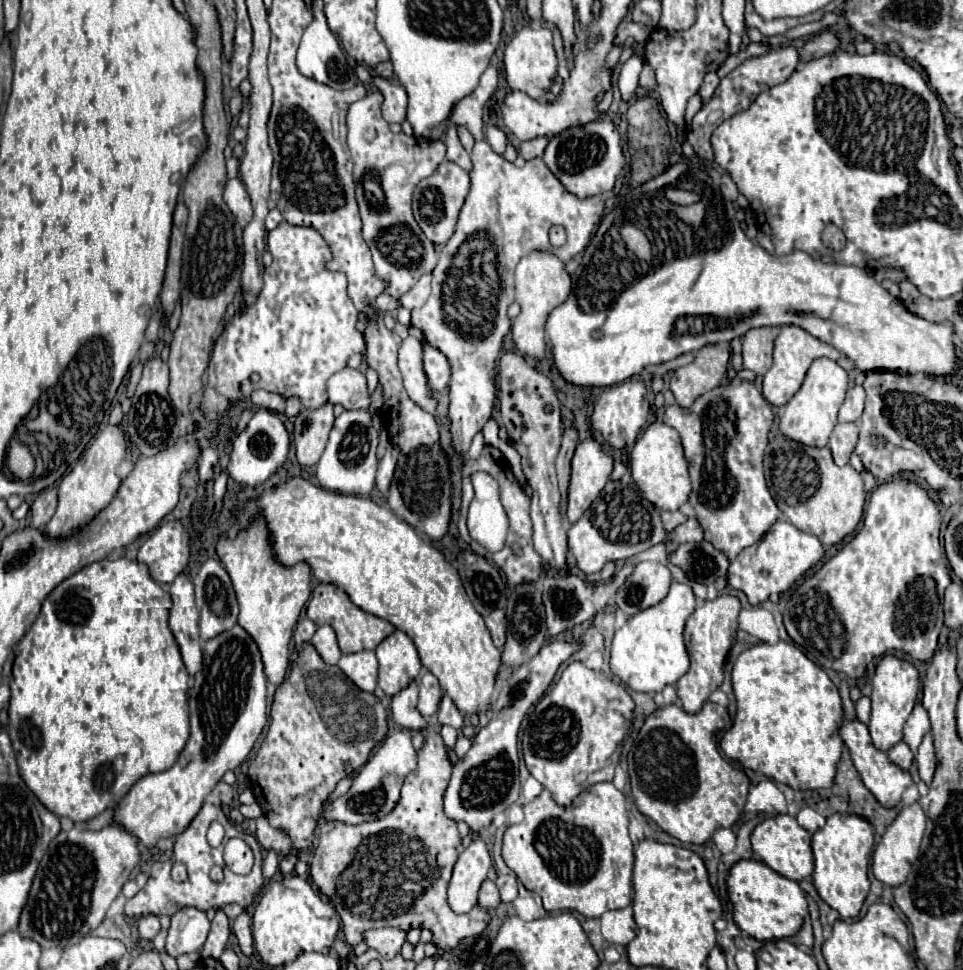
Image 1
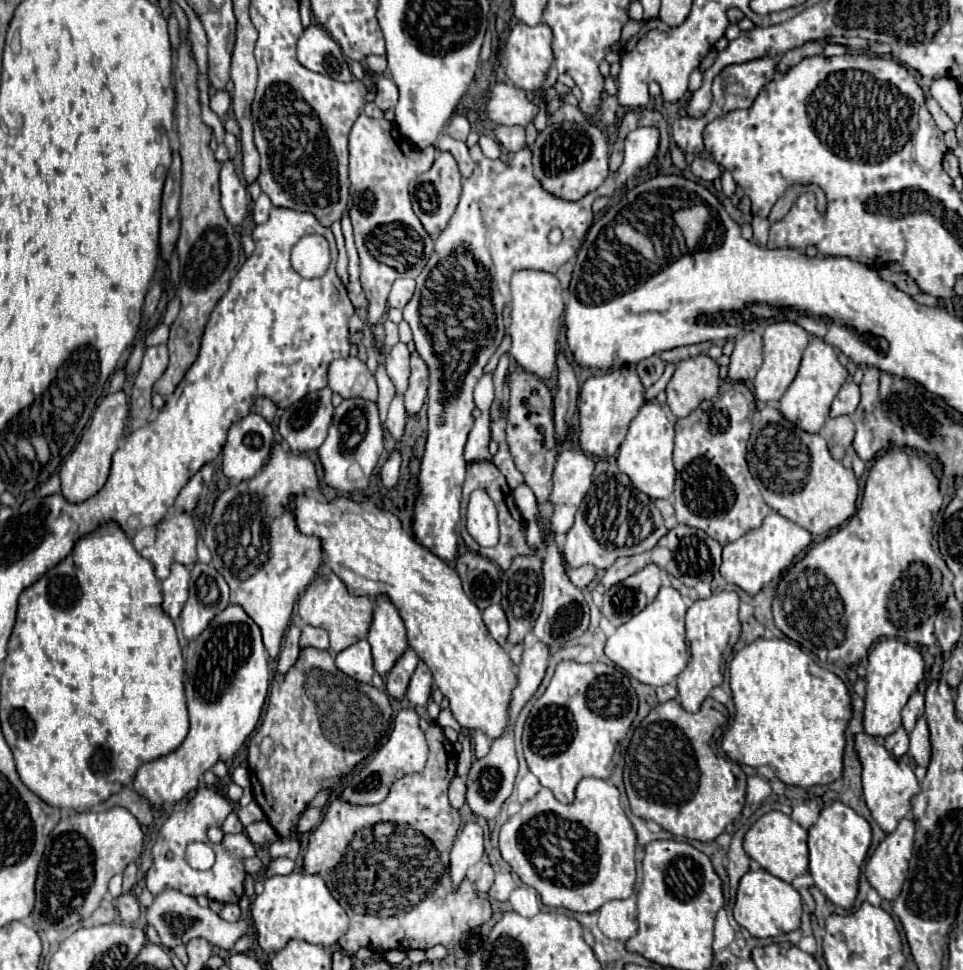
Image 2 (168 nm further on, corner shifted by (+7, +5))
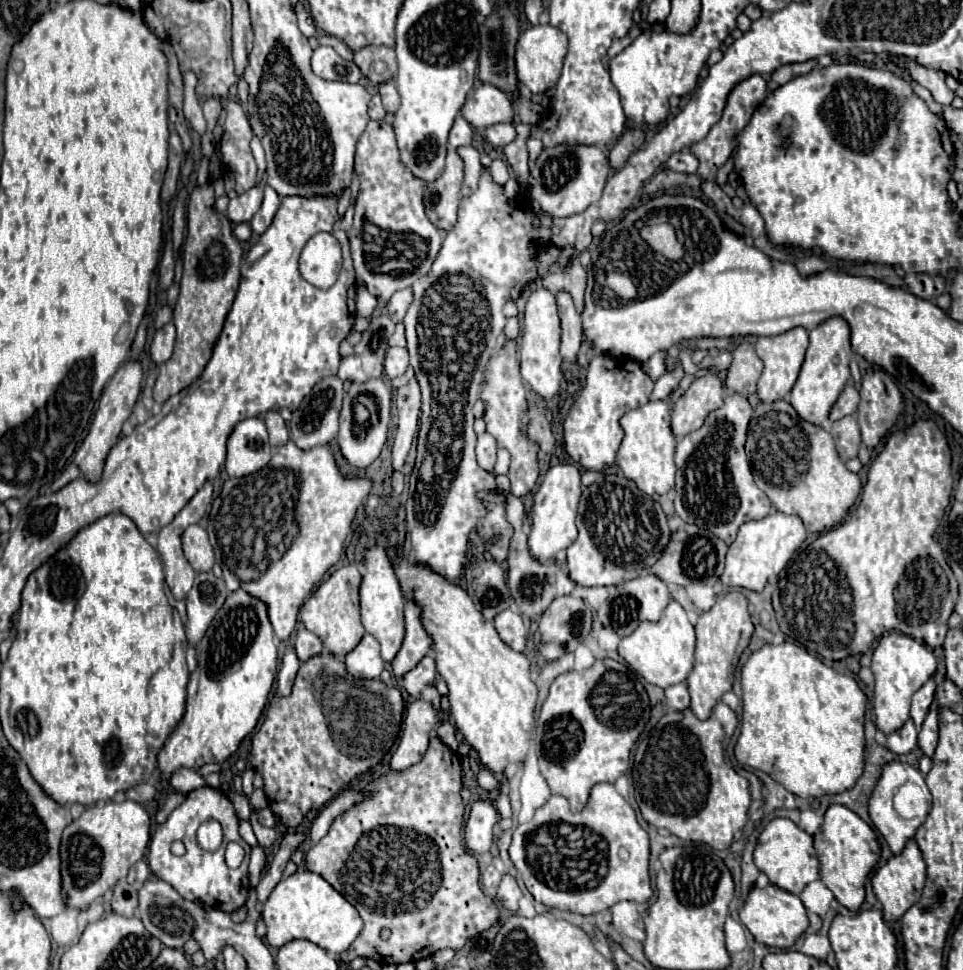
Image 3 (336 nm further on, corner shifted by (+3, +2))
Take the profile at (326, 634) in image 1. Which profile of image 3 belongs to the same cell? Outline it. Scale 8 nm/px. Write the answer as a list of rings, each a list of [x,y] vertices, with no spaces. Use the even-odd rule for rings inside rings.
[[[301,628],[301,630],[297,632],[297,638],[295,638],[293,648],[295,648],[297,658],[299,658],[301,662],[305,662],[305,660],[309,660],[311,656],[317,656],[317,654],[323,650],[323,644],[321,644],[321,640],[319,640],[313,632]]]

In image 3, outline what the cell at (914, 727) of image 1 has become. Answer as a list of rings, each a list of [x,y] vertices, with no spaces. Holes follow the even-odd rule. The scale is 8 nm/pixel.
[[[929,678],[929,682],[925,682],[925,686],[921,686],[911,700],[911,718],[915,720],[915,726],[921,728],[925,714],[933,702],[933,694],[935,694],[935,680]]]

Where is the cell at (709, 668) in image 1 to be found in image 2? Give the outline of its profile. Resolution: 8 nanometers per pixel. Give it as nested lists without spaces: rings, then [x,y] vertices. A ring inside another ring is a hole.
[[[735,591],[713,593],[709,599],[699,599],[687,609],[687,617],[685,617],[687,633],[685,635],[687,635],[687,643],[691,651],[691,663],[687,663],[687,667],[679,673],[677,689],[679,689],[681,707],[689,713],[697,713],[707,693],[713,687],[721,685],[723,681],[721,659],[729,643],[729,635],[739,627],[737,609],[739,609],[739,595]]]

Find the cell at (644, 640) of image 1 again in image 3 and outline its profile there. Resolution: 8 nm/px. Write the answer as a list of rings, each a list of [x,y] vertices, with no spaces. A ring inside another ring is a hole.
[[[671,600],[659,622],[641,622],[639,628],[621,640],[619,656],[629,662],[629,666],[639,672],[649,684],[669,688],[673,684],[685,682],[695,662],[695,630],[687,618],[687,612],[679,602]]]

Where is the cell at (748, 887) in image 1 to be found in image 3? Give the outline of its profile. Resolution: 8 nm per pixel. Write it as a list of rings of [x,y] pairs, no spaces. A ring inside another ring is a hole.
[[[767,886],[767,888],[753,888],[743,910],[739,912],[741,922],[749,928],[749,932],[755,936],[757,942],[771,946],[771,948],[791,948],[795,944],[795,940],[807,930],[809,920],[807,920],[807,912],[803,902],[799,900],[799,896],[785,892],[777,886]]]

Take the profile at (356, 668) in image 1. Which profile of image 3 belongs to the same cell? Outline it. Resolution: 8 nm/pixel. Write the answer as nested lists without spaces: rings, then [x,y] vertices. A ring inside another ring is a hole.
[[[365,634],[361,642],[347,654],[345,664],[349,674],[355,678],[379,678],[385,664],[379,652],[379,642],[371,634]]]

